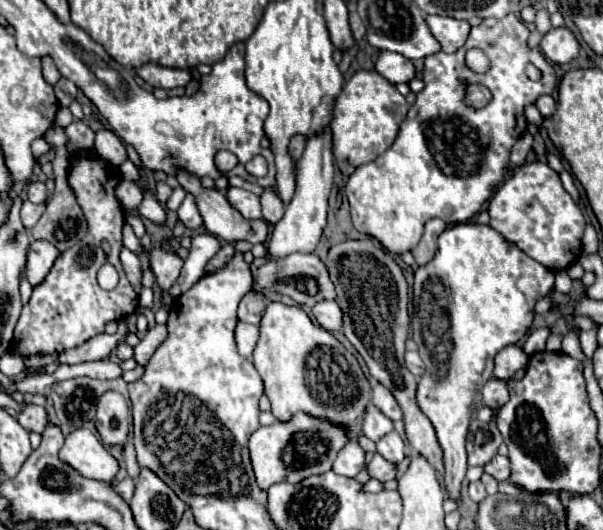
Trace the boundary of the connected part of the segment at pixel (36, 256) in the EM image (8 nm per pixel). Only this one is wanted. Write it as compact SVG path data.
M33 240L29 244L29 258L27 258L25 272L27 272L27 278L29 278L29 282L33 286L43 282L43 278L51 270L51 266L53 266L57 256L59 256L59 250L51 242Z

